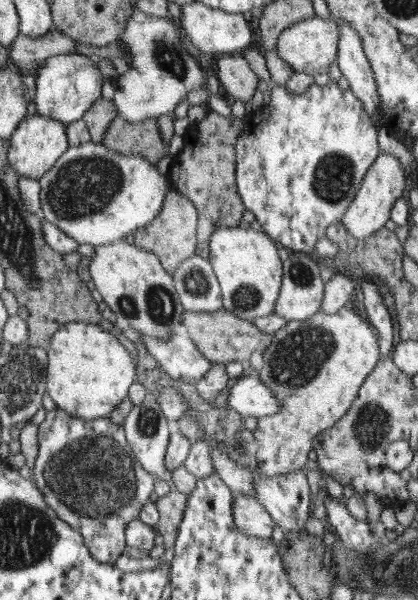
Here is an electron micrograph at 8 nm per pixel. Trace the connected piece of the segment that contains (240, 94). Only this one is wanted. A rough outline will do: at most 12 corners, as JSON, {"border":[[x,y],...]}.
{"border":[[241,55],[217,60],[219,84],[249,101],[259,75]]}

